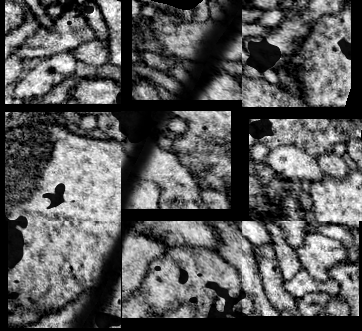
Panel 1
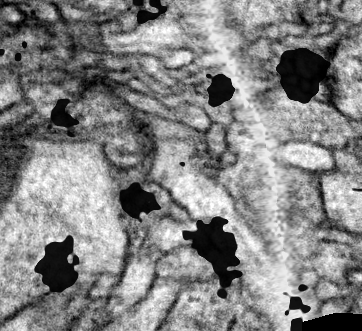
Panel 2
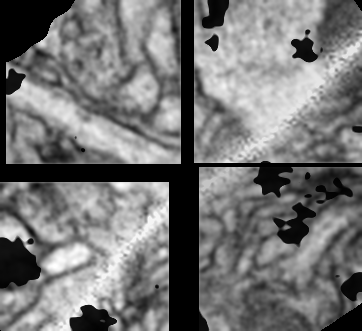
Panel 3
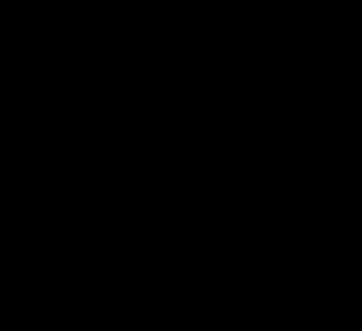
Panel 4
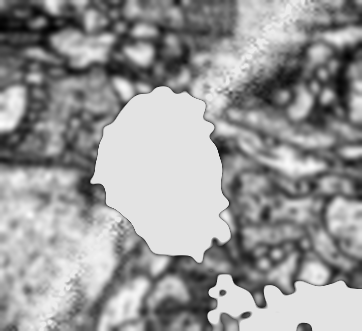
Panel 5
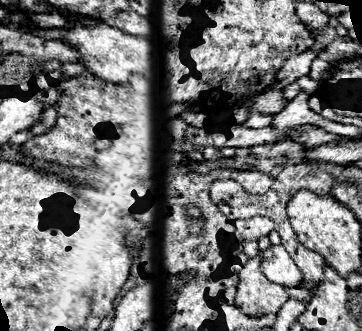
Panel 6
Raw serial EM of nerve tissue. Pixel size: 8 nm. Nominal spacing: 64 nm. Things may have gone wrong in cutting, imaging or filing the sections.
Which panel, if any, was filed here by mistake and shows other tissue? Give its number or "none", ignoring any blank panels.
none

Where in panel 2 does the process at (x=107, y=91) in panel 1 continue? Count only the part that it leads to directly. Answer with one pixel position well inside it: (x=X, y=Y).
(x=48, y=99)

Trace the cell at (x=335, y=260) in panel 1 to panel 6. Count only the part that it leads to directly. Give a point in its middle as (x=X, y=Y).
(x=278, y=265)

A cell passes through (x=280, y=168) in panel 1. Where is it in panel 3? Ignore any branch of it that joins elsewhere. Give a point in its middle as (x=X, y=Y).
(x=55, y=260)

